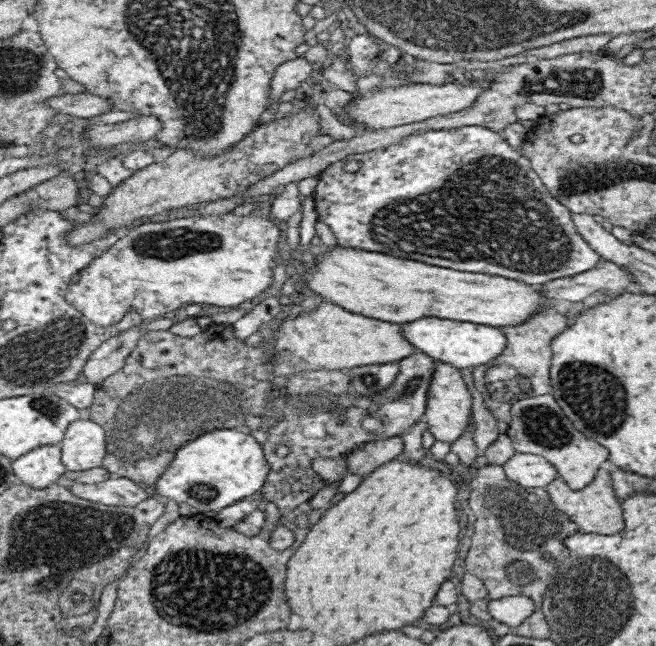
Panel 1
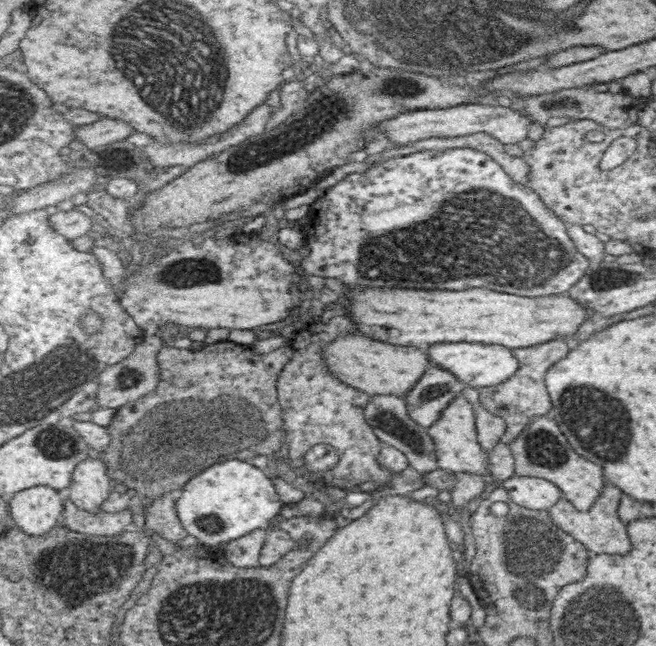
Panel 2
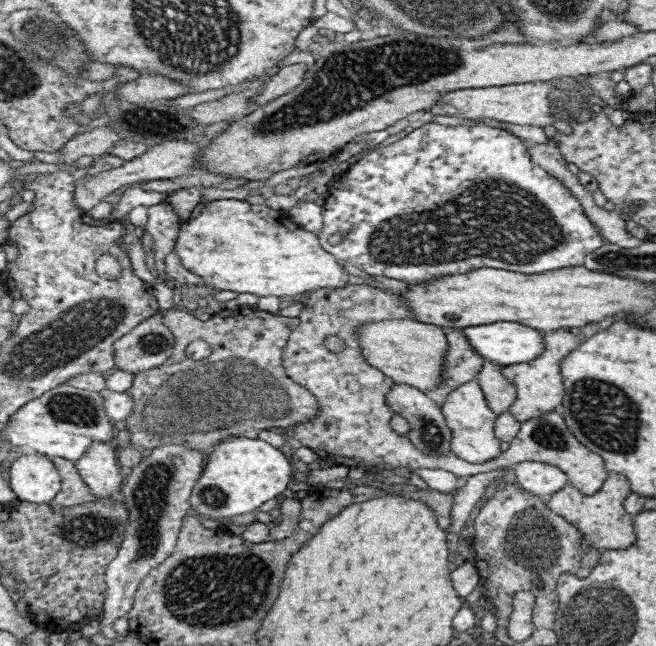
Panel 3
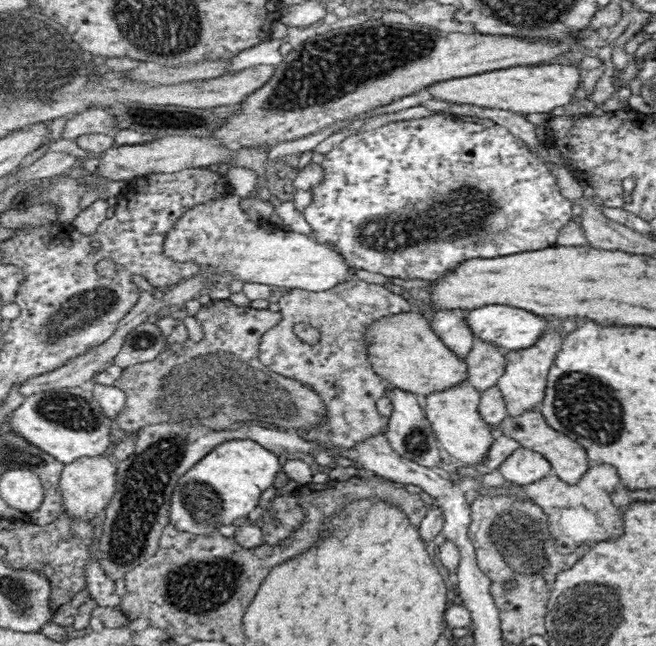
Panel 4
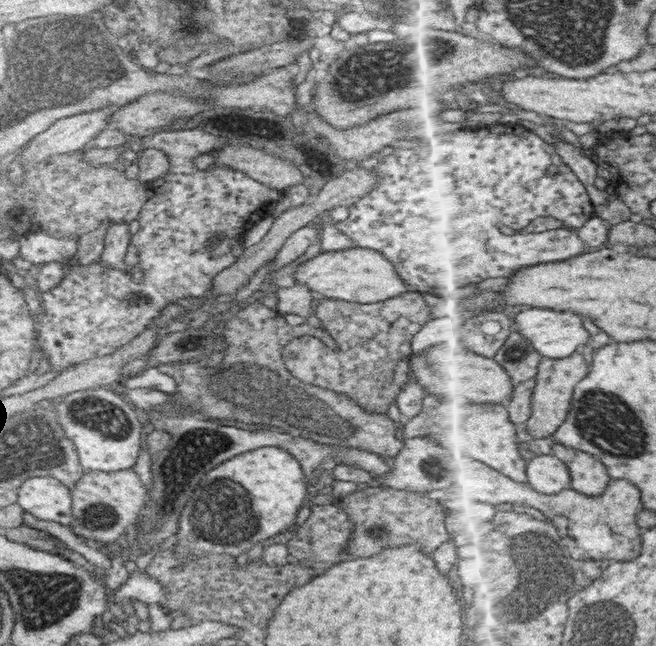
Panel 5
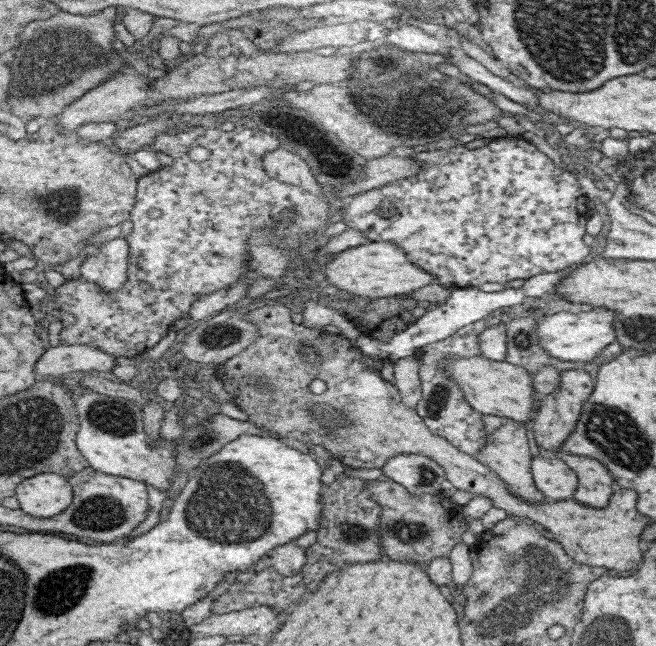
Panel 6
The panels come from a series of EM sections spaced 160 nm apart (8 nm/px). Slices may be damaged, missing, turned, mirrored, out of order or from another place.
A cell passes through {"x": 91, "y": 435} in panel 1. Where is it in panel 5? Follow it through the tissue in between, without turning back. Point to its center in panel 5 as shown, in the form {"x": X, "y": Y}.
{"x": 106, "y": 503}

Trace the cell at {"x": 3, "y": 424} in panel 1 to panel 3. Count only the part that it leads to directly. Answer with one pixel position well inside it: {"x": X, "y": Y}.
{"x": 63, "y": 423}

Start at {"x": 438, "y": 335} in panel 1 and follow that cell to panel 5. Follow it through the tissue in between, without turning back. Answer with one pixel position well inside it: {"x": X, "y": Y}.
{"x": 555, "y": 335}

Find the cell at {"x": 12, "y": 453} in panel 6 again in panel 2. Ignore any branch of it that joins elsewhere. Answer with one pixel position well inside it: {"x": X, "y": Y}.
{"x": 84, "y": 522}

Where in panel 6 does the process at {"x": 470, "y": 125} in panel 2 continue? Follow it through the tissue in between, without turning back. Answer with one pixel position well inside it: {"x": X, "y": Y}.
{"x": 654, "y": 106}

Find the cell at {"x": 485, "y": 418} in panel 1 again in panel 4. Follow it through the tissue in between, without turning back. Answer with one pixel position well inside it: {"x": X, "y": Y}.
{"x": 486, "y": 364}

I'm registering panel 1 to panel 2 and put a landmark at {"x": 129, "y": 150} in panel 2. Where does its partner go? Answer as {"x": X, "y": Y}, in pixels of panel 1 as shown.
{"x": 142, "y": 118}

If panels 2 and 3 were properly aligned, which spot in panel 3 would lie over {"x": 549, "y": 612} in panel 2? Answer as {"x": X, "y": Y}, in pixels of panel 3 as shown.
{"x": 546, "y": 594}

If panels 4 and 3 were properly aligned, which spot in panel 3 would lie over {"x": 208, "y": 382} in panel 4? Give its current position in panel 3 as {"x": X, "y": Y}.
{"x": 229, "y": 385}

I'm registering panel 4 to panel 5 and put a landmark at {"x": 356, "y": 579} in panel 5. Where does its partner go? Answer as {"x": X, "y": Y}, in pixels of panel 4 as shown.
{"x": 339, "y": 568}

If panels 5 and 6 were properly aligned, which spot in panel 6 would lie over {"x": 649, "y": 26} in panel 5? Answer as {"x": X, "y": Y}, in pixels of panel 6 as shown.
{"x": 650, "y": 30}

